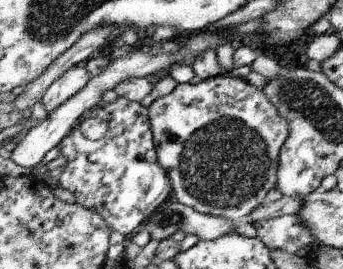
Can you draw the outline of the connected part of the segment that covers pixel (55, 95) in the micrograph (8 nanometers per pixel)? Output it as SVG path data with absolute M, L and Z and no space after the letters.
M82 64L67 69L45 89L41 97L45 111L54 111L61 103L82 89L89 78L90 74Z

